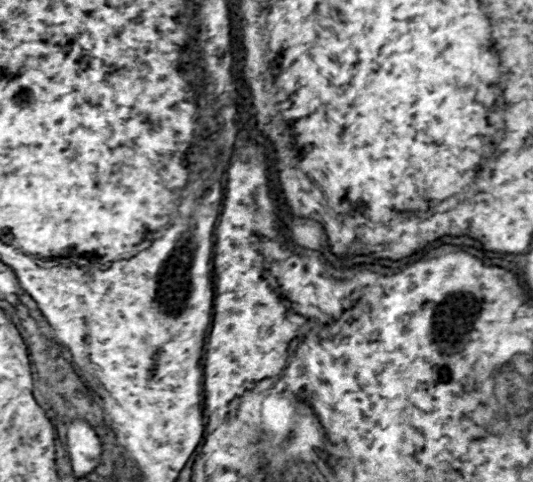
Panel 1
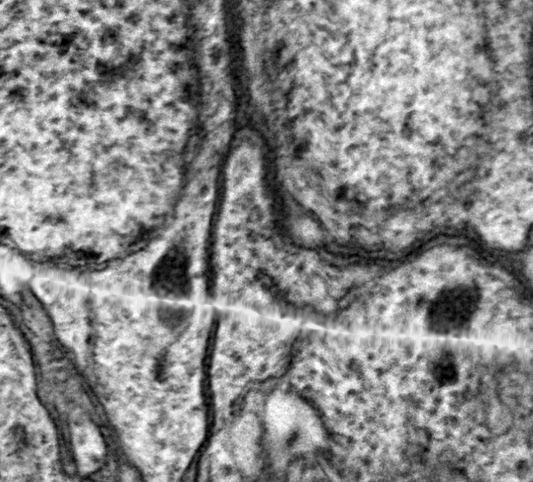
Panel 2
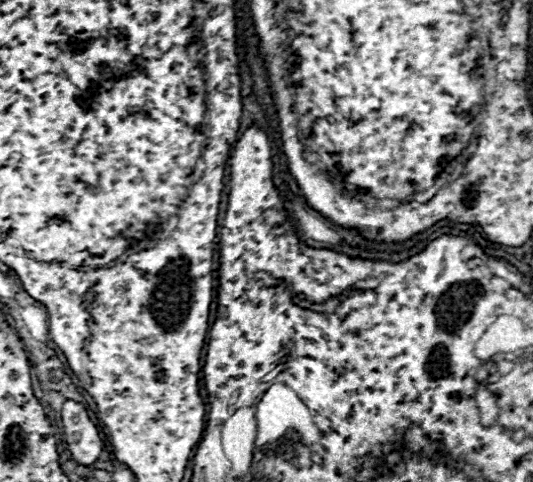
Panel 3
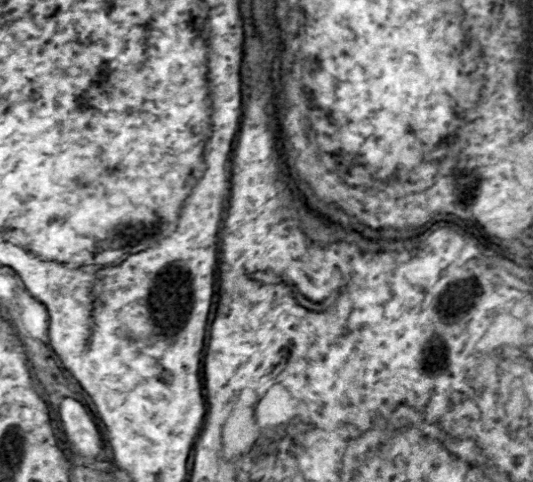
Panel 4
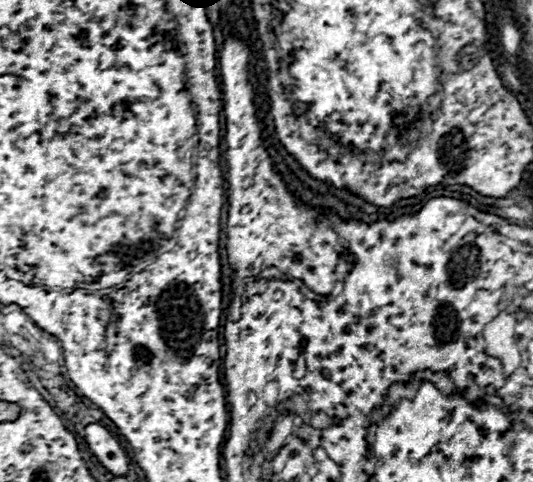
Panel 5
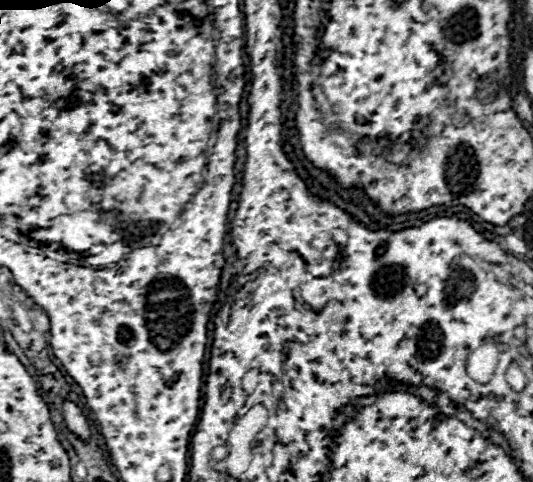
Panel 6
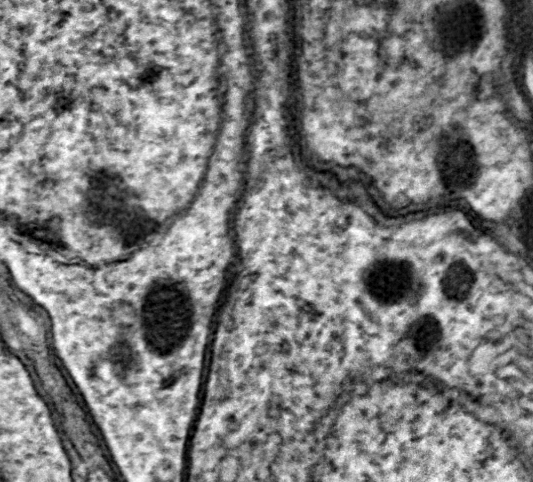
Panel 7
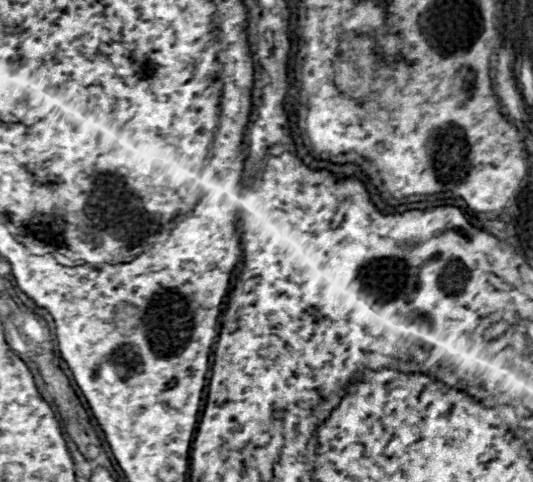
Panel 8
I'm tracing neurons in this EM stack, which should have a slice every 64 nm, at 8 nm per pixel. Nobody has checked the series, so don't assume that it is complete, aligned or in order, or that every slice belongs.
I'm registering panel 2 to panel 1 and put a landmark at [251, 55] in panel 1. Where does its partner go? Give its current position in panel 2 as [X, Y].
[247, 55]

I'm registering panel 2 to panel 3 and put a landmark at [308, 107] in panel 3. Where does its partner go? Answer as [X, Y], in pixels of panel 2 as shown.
[304, 107]

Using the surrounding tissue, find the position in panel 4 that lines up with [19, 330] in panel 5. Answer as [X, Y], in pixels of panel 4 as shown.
[9, 293]

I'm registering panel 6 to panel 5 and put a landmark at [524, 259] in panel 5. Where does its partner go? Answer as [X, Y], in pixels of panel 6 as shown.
[519, 296]

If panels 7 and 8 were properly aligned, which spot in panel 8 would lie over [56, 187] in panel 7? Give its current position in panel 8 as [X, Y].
[60, 189]

